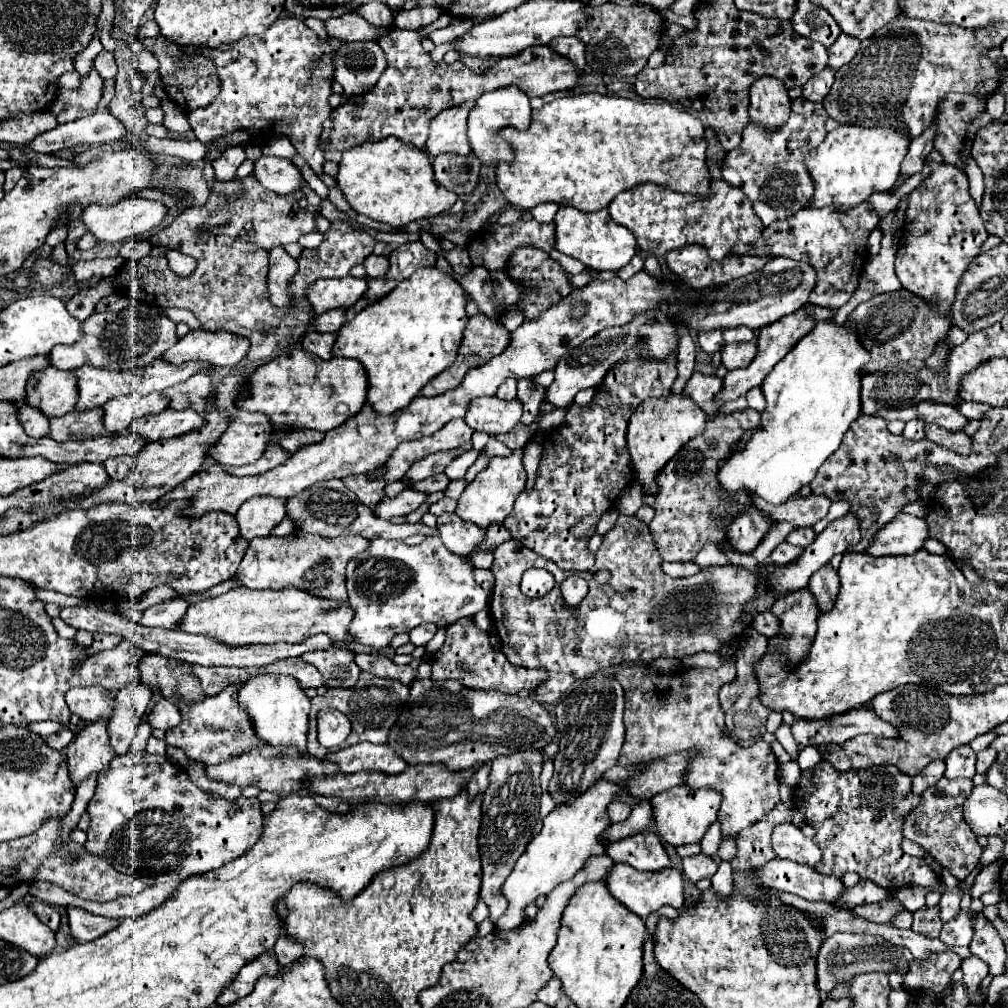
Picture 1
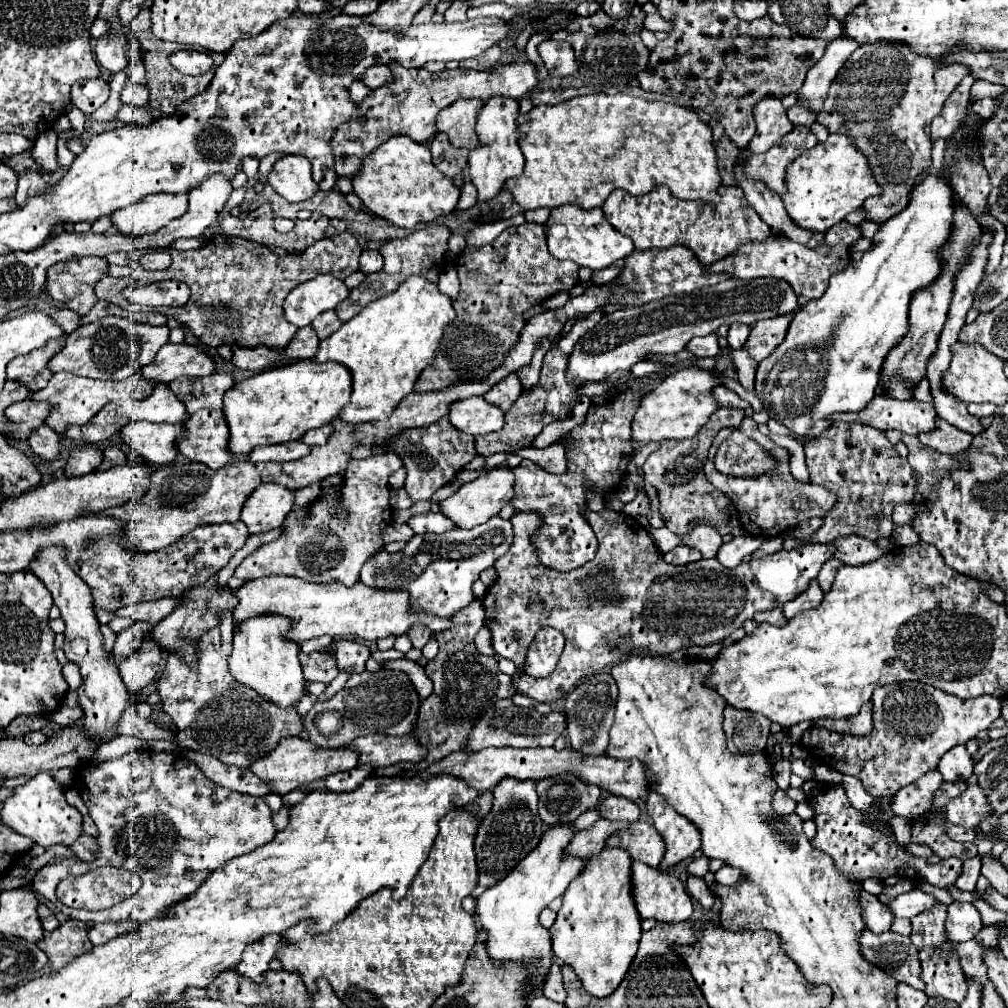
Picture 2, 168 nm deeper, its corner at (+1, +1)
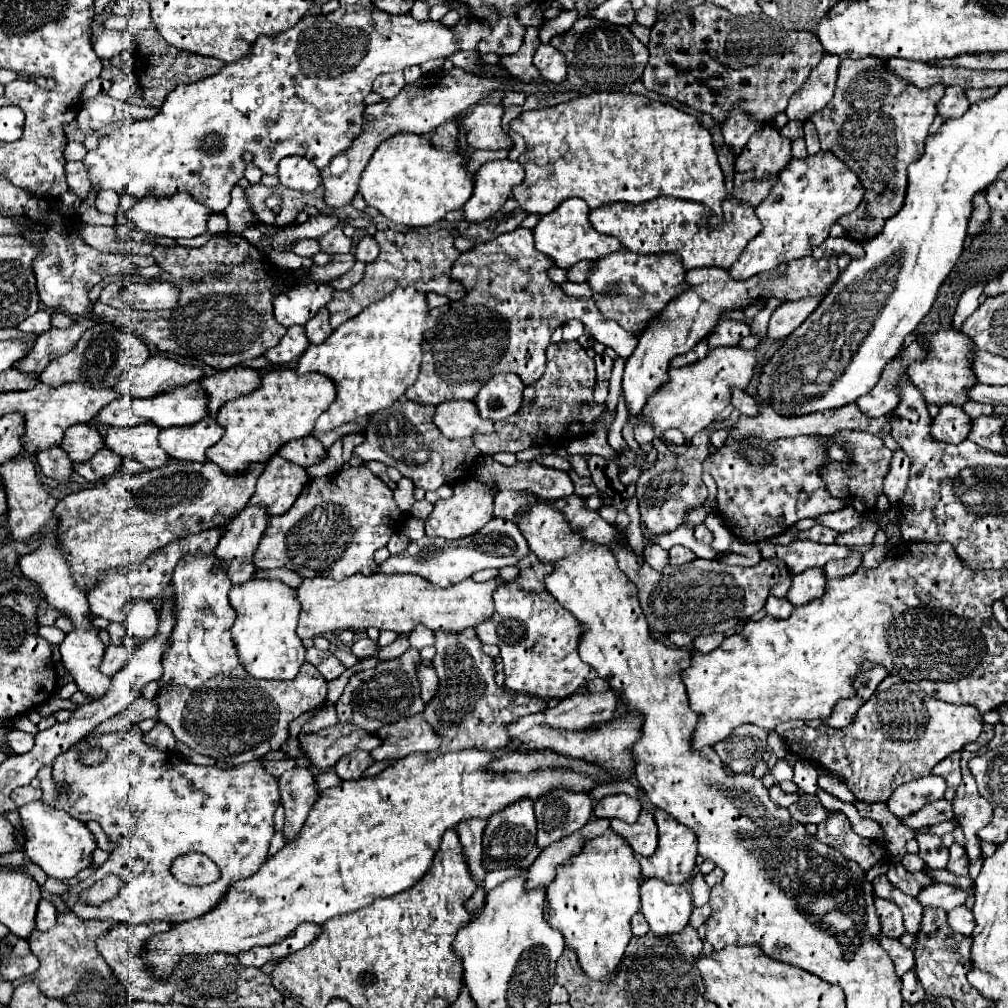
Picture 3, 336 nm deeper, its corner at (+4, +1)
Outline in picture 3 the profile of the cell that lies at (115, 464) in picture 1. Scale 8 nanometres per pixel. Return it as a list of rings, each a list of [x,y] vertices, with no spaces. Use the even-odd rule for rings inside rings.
[[[108,447],[100,449],[90,461],[74,465],[74,471],[80,473],[82,477],[86,477],[86,481],[100,481],[104,477],[114,475],[120,469],[122,469],[122,457],[118,457]]]

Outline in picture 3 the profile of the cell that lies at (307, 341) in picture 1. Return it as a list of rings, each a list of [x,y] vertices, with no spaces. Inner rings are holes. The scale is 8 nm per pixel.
[[[292,325],[286,331],[286,335],[282,337],[282,341],[276,347],[268,349],[262,357],[266,361],[270,361],[272,365],[284,365],[284,363],[290,363],[290,361],[298,359],[306,351],[308,345],[310,345],[310,341],[308,341],[308,337],[304,333],[304,327]]]

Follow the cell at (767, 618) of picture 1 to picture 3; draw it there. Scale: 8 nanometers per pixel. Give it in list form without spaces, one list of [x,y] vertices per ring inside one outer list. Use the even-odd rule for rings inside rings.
[[[768,597],[764,609],[766,609],[766,613],[768,613],[770,617],[774,617],[774,619],[786,619],[786,617],[790,617],[790,613],[792,613],[794,607],[792,607],[786,599]]]

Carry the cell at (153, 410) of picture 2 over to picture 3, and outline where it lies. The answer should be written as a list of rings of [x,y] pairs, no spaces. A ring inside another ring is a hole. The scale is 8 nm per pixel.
[[[190,383],[186,387],[174,387],[168,393],[158,393],[158,397],[132,399],[132,411],[146,421],[152,421],[160,429],[190,425],[206,417],[206,395],[202,387]]]

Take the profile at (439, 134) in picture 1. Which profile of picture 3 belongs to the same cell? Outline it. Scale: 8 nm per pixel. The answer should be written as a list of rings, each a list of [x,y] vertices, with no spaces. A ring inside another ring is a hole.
[[[478,103],[456,119],[458,127],[466,131],[466,143],[472,149],[506,149],[512,147],[512,139],[502,131],[502,105]]]

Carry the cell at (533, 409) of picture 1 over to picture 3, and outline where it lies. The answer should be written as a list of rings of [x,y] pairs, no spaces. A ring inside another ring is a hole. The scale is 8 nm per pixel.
[[[526,227],[502,233],[462,253],[450,277],[464,287],[466,295],[430,311],[428,331],[422,343],[424,359],[420,375],[406,391],[406,397],[430,405],[440,405],[450,399],[472,401],[478,389],[498,373],[516,373],[524,385],[530,385],[544,373],[546,347],[550,345],[552,331],[570,319],[580,319],[596,341],[612,347],[622,359],[630,357],[634,345],[638,345],[638,337],[622,329],[616,321],[606,321],[592,299],[576,301],[568,297],[548,277],[550,267],[554,267],[554,261],[536,251],[532,231]]]

